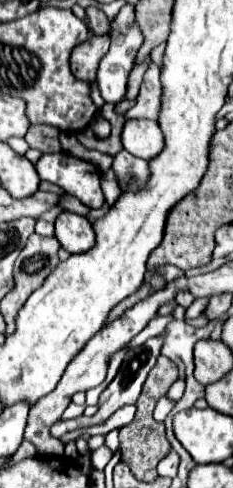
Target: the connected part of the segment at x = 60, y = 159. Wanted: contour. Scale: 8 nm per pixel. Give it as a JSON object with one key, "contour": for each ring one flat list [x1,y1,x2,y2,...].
{"contour":[[47,153,41,155,35,169,43,181,59,185,89,209,99,209,105,203,99,185,101,171,83,159,69,153]]}

